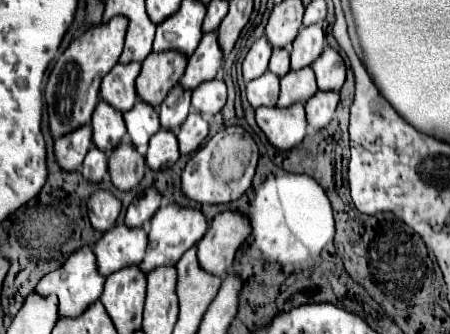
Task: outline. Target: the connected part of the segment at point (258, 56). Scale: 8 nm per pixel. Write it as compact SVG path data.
M265 37L255 41L255 45L249 49L245 61L243 61L243 79L249 83L249 79L257 79L267 71L267 63L271 57L271 45Z

